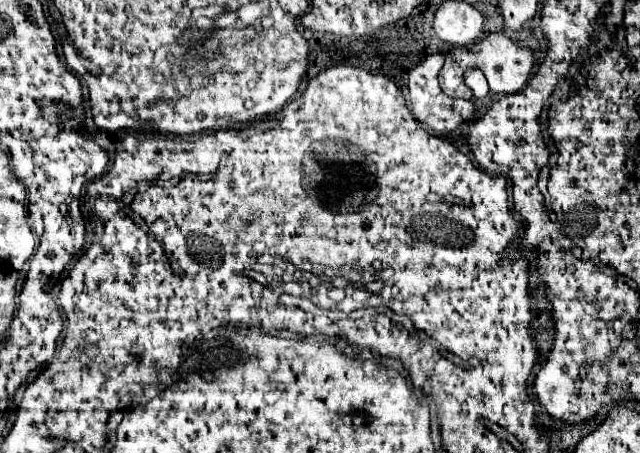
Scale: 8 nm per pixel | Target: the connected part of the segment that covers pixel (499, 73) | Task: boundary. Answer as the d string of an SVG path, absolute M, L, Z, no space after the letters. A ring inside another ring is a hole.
M492 34L484 40L476 42L470 49L456 49L456 55L454 55L454 49L450 53L446 53L446 63L440 69L440 87L446 95L470 100L472 91L464 83L464 73L468 69L480 67L490 83L492 93L498 93L498 95L518 93L526 85L532 65L534 65L534 51L530 47L522 47L522 45L511 47L511 40L504 34Z

